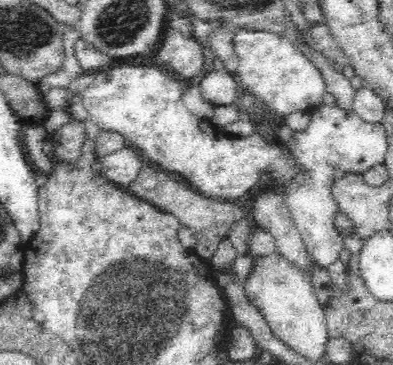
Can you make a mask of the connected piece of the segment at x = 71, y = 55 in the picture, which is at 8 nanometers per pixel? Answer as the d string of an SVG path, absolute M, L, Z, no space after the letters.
M63 26L63 48L65 48L65 62L63 66L53 72L43 76L41 80L37 80L37 92L39 94L47 94L51 88L67 88L73 80L77 80L79 76L85 74L85 70L79 66L77 56L75 56L75 42L81 40L81 32L71 28L71 26Z

